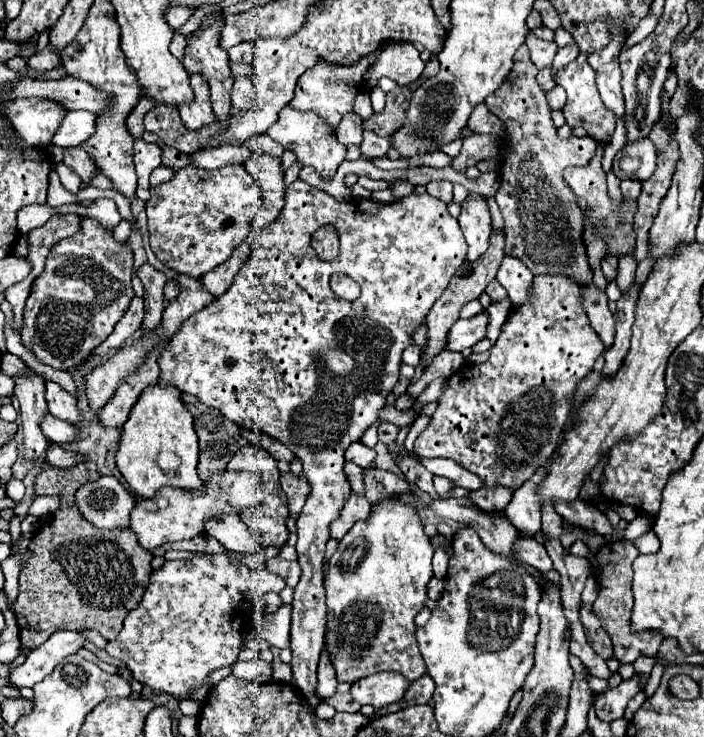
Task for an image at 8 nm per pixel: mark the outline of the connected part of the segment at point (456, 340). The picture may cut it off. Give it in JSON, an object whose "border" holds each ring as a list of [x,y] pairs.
{"border":[[[480,312],[472,320],[454,322],[454,326],[448,332],[444,350],[462,352],[466,348],[472,348],[476,342],[480,342],[486,336],[486,324],[488,324],[488,314],[486,312]]]}

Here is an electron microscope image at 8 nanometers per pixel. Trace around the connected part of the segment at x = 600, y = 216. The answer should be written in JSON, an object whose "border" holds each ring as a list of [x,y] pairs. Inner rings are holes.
{"border":[[[610,138],[606,140],[596,140],[596,154],[594,158],[588,162],[588,166],[580,166],[580,168],[566,168],[564,170],[564,182],[574,190],[576,194],[576,204],[580,206],[582,210],[582,220],[584,220],[584,230],[586,232],[586,226],[588,222],[592,224],[592,232],[594,236],[602,238],[602,242],[606,244],[606,256],[616,256],[616,258],[622,258],[622,256],[628,256],[632,254],[634,250],[634,244],[636,244],[636,234],[634,234],[634,214],[636,214],[636,208],[638,208],[638,200],[632,200],[632,198],[622,198],[620,204],[612,202],[610,196],[608,196],[608,188],[606,188],[606,172],[602,170],[602,156],[604,156],[604,148],[608,146]],[[600,224],[606,226],[606,230],[600,228]]]}

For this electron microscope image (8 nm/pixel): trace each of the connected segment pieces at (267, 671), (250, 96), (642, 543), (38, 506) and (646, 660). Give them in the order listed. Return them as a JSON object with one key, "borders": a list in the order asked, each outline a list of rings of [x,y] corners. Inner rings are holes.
{"borders":[[[[248,660],[248,662],[236,662],[232,666],[232,674],[238,678],[246,678],[246,680],[254,680],[256,676],[264,674],[264,676],[272,676],[272,664],[266,664],[262,660]]],[[[240,76],[234,78],[234,86],[232,86],[232,104],[238,110],[246,110],[250,106],[250,100],[254,100],[256,96],[256,88],[252,84],[252,76]]],[[[650,528],[646,534],[642,534],[640,538],[632,540],[632,544],[638,548],[640,554],[652,554],[652,552],[656,552],[656,550],[660,548],[658,538],[656,538],[656,534],[652,532],[652,528]]],[[[36,496],[34,498],[34,502],[30,504],[30,510],[28,510],[28,514],[32,514],[32,516],[36,516],[36,518],[40,518],[40,516],[46,516],[46,514],[52,514],[56,508],[60,506],[60,500],[56,500],[56,498],[52,498],[52,496]]],[[[640,656],[634,662],[633,666],[635,672],[640,676],[640,686],[642,689],[644,689],[644,687],[646,686],[655,663],[656,663],[655,657],[647,657],[647,656]]]]}

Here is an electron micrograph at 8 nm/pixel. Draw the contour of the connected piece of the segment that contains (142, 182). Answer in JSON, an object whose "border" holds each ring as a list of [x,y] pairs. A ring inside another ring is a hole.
{"border":[[[144,140],[134,142],[134,164],[138,172],[138,190],[136,196],[144,202],[150,198],[150,184],[148,176],[154,168],[158,168],[162,162],[162,150],[158,144],[146,144]]]}

